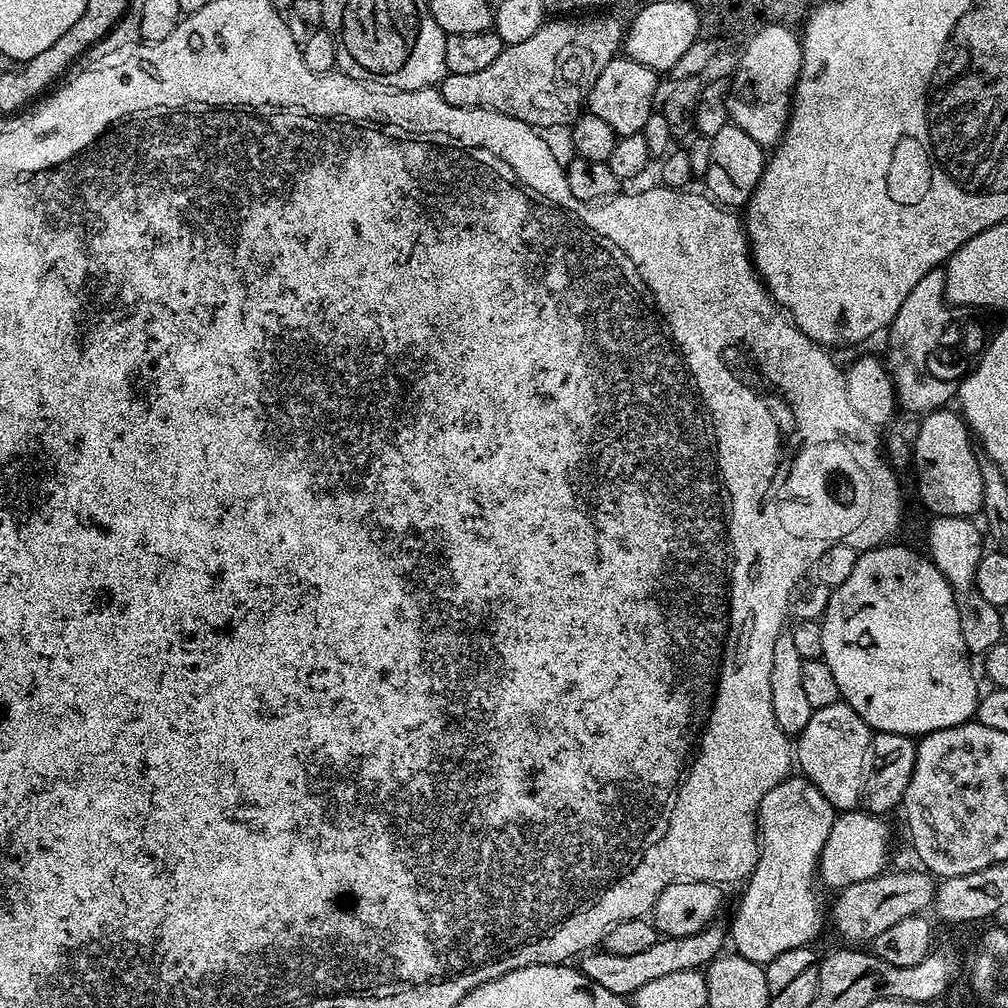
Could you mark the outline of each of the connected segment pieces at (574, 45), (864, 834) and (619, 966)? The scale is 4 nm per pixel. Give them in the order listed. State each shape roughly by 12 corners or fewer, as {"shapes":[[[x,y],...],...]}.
{"shapes":[[[612,16],[549,19],[474,74],[450,106],[534,129],[571,125],[621,51]],[[839,813],[820,855],[818,880],[831,890],[885,871],[881,817]],[[713,922],[657,938],[638,954],[592,950],[579,961],[616,996],[677,970],[704,970],[726,948]]]}

